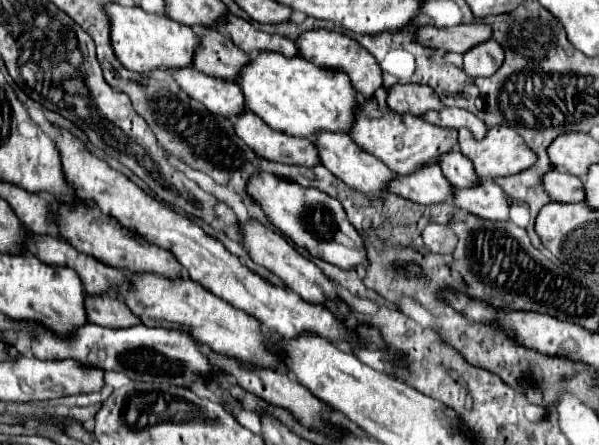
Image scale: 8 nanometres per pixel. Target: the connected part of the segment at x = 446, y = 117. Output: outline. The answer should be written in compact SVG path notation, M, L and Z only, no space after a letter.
M443 108L439 112L427 112L427 116L423 116L423 118L441 128L453 128L453 130L469 128L473 132L475 140L483 140L483 136L487 134L487 126L477 116L473 116L471 112L461 110L461 108Z

